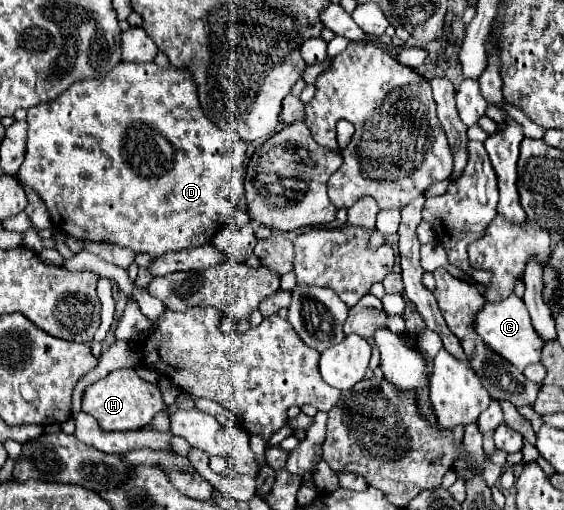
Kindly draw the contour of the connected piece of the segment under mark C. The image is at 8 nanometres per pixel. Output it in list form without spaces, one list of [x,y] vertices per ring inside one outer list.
[[[514,293],[502,301],[486,303],[484,309],[476,315],[476,331],[488,347],[492,347],[496,353],[500,353],[506,361],[510,361],[522,371],[528,365],[540,361],[542,347],[546,345],[544,339],[538,339],[538,333],[534,331],[534,325],[530,323],[530,315],[526,311],[524,301]]]

